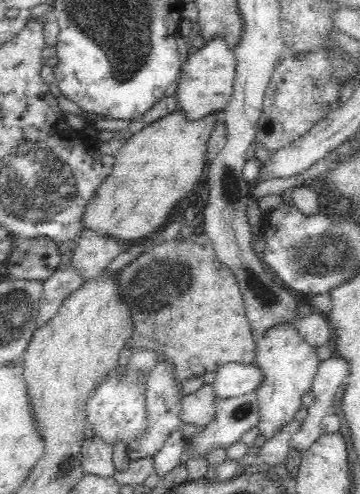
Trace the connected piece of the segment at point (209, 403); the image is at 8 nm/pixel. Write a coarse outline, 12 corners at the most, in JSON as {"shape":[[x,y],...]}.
{"shape":[[212,385],[182,397],[180,419],[205,427],[218,401]]}

